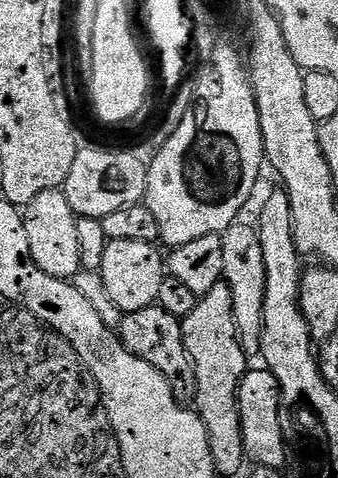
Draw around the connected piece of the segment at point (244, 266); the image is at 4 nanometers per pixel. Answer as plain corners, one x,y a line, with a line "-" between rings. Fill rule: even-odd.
236,222
222,233
225,250
223,280
233,294
233,314
239,340
248,354
260,351
263,343
263,307
265,306
265,258
261,258
259,233
244,222

